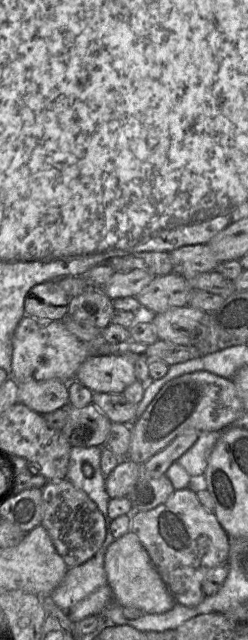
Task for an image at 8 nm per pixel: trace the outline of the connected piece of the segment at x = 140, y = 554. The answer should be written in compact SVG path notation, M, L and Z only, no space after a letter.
M132 531L118 539L115 539L108 547L104 556L104 569L107 577L107 585L112 590L112 600L116 604L122 607L138 608L146 614L162 614L176 605L173 595L154 567L146 549Z

